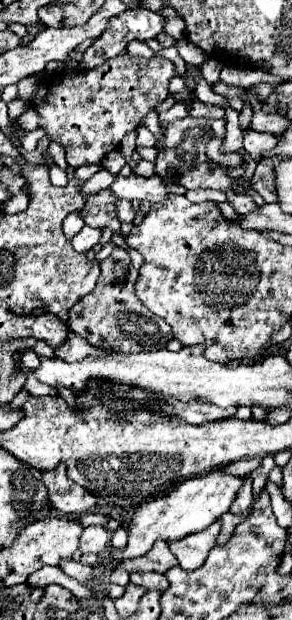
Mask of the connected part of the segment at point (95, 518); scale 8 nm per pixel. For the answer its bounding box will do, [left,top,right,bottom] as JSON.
[75,513,109,527]

